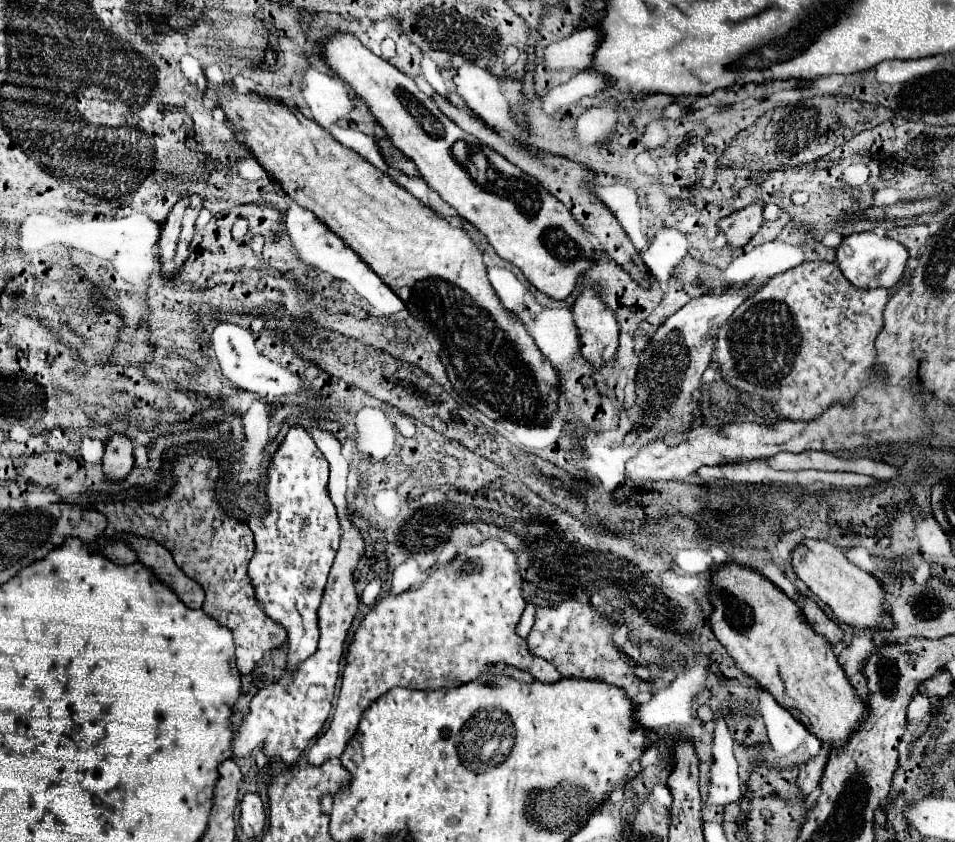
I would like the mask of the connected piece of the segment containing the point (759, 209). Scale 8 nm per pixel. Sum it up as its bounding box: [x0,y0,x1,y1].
[719,200,765,246]

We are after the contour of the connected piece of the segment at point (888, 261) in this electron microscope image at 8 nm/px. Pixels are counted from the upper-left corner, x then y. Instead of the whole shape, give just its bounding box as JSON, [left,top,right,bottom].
[837,232,909,288]

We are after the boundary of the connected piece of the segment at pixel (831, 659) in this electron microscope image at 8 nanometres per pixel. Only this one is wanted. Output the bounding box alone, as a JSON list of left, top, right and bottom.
[713,564,869,750]

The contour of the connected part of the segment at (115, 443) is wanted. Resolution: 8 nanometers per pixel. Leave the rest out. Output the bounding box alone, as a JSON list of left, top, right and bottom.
[103,434,135,480]

